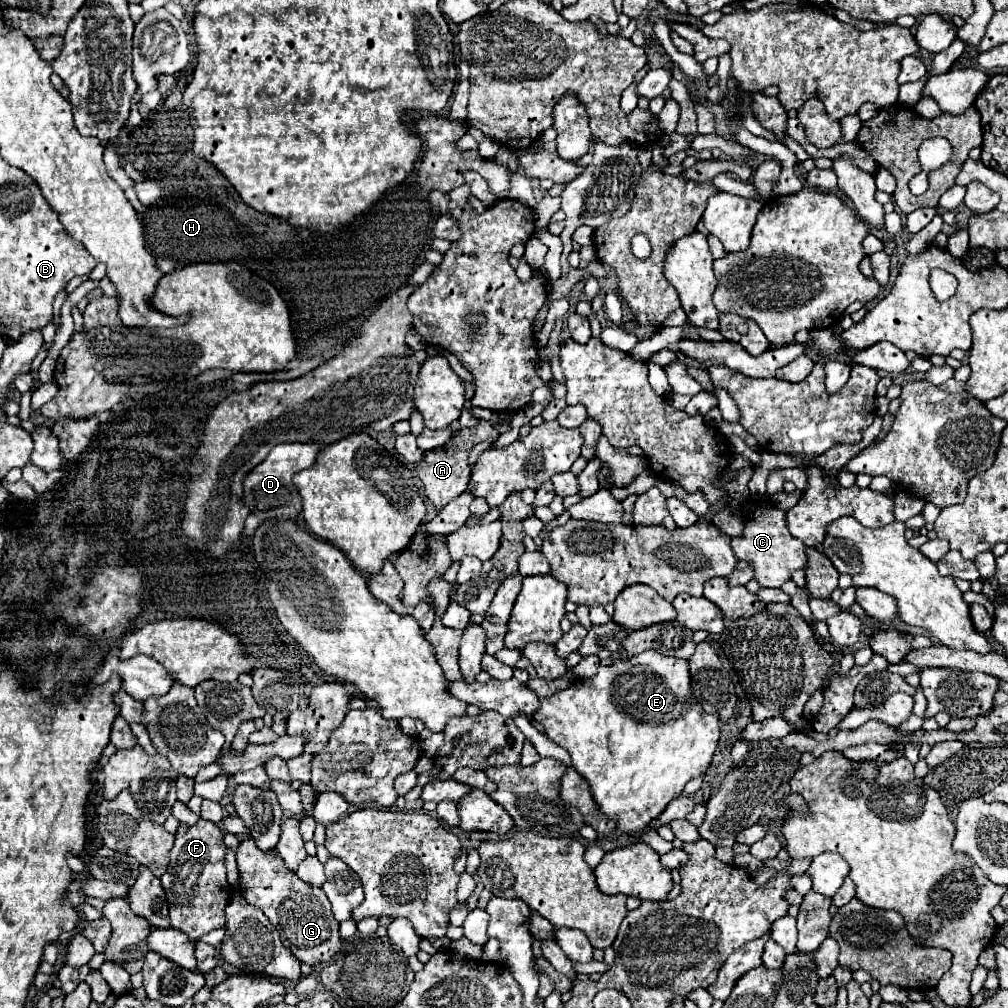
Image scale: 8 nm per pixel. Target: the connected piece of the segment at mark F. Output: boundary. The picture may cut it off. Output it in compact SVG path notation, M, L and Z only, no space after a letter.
M200 818L198 825L180 825L176 841L170 851L170 863L166 873L160 877L162 887L170 905L170 923L174 929L186 933L192 941L216 927L224 927L224 907L230 899L228 881L224 869L224 833L214 823Z

